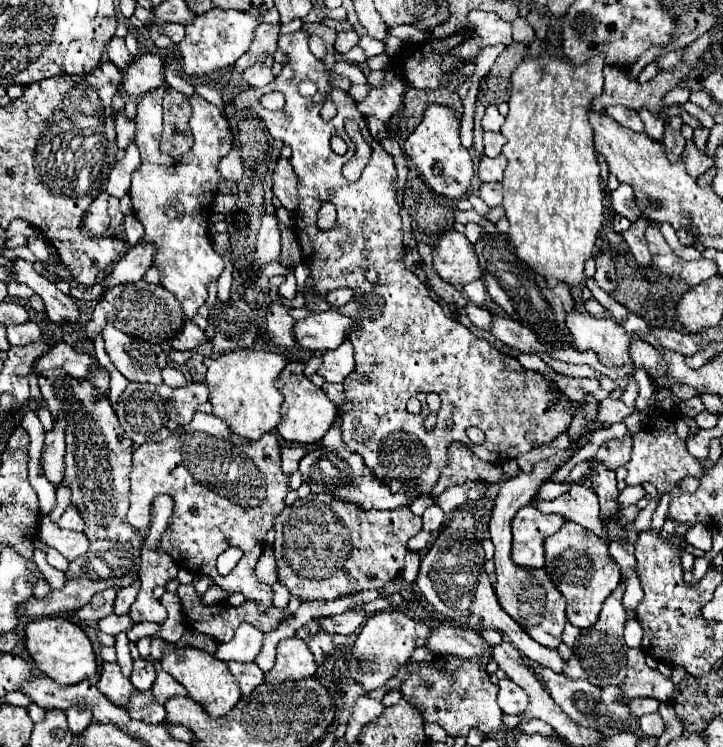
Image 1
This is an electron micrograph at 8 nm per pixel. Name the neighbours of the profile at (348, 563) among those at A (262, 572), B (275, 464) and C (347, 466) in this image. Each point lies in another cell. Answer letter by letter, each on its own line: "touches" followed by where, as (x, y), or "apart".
A: touches (275, 563)
B: touches (276, 516)
C: touches (357, 503)

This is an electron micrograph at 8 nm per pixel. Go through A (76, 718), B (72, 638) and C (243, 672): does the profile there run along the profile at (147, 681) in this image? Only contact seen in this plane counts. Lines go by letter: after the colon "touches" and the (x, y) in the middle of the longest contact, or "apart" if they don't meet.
A: apart
B: apart
C: apart

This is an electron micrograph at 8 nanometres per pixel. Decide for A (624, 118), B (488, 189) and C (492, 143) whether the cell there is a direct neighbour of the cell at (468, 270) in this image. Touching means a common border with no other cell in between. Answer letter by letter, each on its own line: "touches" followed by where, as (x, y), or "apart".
A: apart
B: apart
C: apart

